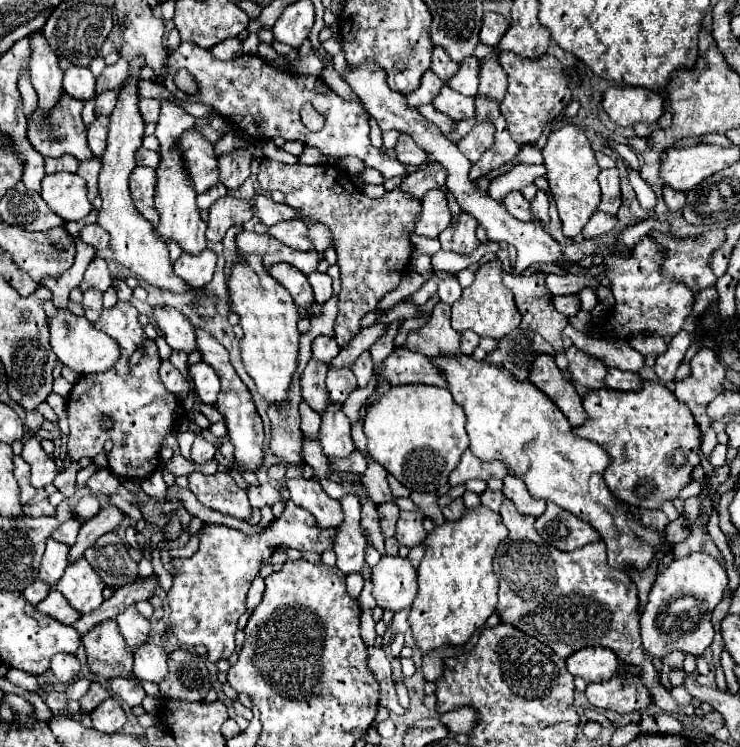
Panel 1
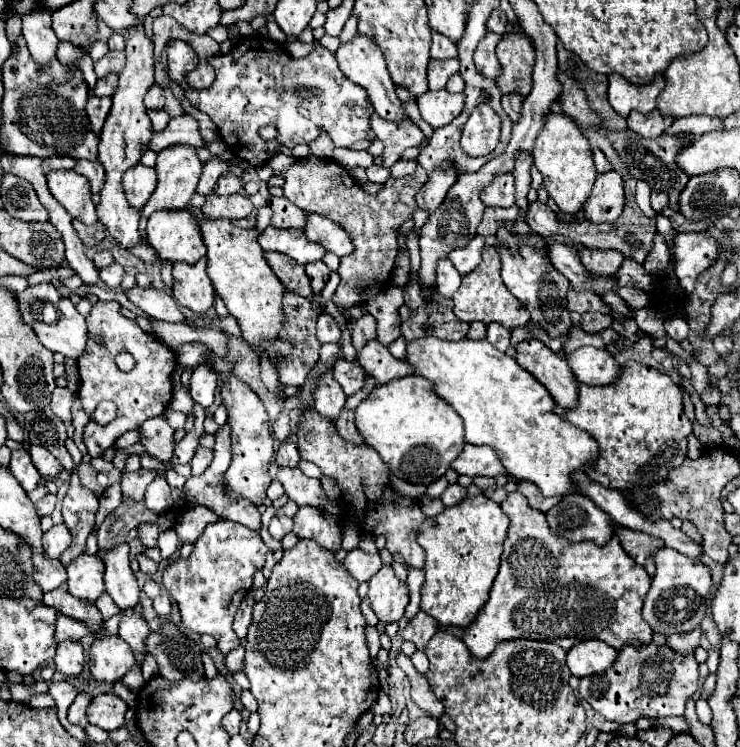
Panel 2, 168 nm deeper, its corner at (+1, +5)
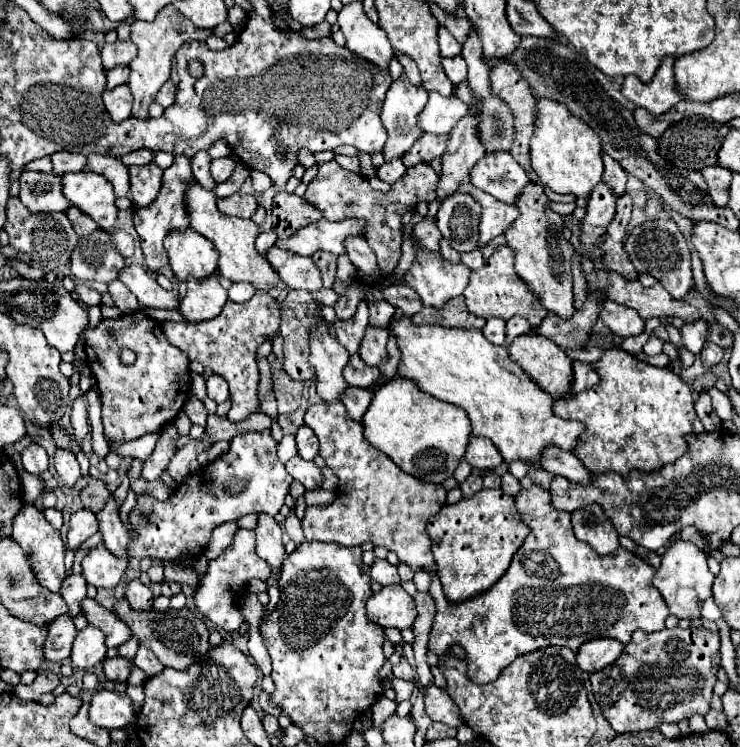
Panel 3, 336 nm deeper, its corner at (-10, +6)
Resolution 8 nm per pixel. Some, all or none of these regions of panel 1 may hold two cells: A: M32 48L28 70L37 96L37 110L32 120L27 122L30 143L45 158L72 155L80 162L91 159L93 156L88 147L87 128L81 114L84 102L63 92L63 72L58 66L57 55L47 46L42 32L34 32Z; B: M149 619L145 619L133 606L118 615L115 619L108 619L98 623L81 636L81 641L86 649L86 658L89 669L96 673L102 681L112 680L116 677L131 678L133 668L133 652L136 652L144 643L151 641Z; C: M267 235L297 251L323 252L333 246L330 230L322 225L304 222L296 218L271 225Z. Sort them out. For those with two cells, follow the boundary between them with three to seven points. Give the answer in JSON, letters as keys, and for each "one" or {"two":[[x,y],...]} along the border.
{"A":{"two":[[64,93],[57,104],[46,114],[40,113],[37,109]]},"B":{"two":[[115,619],[121,637],[132,652]]},"C":{"two":[[305,222],[309,241],[315,249]]}}

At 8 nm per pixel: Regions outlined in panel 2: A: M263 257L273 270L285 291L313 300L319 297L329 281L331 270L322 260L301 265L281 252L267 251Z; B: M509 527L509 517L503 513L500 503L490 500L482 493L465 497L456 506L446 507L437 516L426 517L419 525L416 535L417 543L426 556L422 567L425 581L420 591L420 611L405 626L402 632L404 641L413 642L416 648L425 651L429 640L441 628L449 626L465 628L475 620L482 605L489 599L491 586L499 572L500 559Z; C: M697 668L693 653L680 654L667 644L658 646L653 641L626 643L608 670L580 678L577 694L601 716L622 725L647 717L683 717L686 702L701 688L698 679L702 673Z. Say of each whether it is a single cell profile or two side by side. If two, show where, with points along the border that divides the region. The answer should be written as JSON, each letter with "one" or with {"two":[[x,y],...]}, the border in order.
{"A":{"two":[[304,265],[303,268],[309,279],[310,288],[315,296]]},"B":{"two":[[420,611],[425,611],[441,627]]},"C":"one"}

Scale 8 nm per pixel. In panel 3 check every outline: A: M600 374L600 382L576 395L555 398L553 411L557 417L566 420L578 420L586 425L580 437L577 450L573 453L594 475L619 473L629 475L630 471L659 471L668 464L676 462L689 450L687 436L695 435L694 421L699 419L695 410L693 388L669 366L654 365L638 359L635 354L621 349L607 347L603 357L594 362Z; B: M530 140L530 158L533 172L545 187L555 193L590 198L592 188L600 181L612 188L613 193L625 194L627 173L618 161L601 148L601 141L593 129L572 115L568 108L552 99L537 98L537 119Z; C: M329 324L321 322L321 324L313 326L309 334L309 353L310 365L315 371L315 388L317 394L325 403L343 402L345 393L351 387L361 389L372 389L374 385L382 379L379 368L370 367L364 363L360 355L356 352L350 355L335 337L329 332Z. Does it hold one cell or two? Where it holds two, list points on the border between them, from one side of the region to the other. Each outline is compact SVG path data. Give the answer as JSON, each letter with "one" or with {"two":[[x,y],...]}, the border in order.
{"A":"one","B":{"two":[[603,152],[601,156],[603,164],[602,180]]},"C":{"two":[[351,355],[342,372],[343,378],[351,385]]}}

